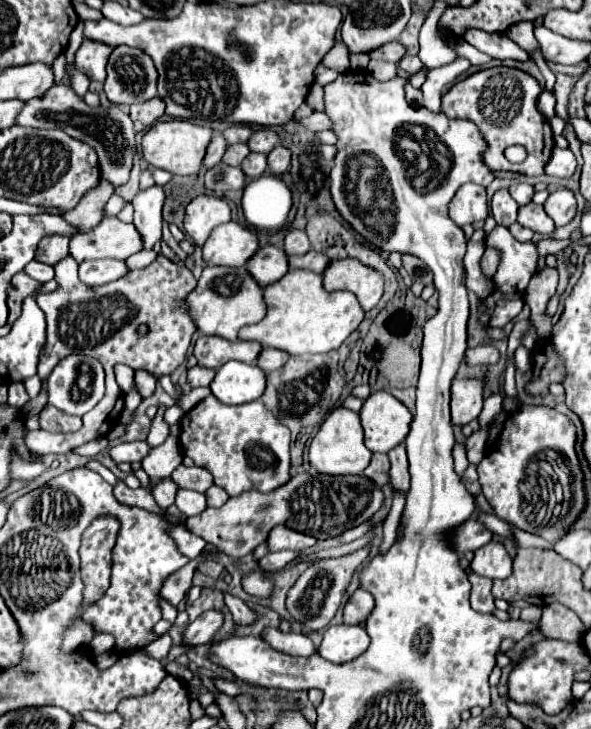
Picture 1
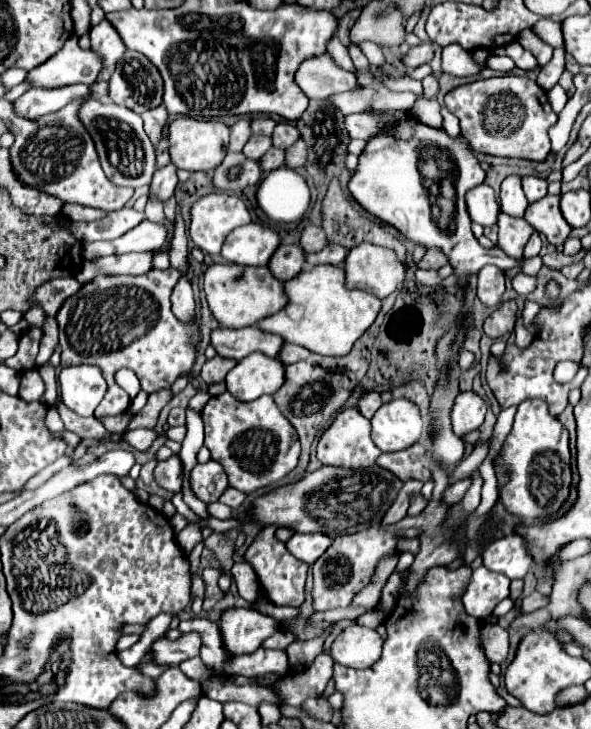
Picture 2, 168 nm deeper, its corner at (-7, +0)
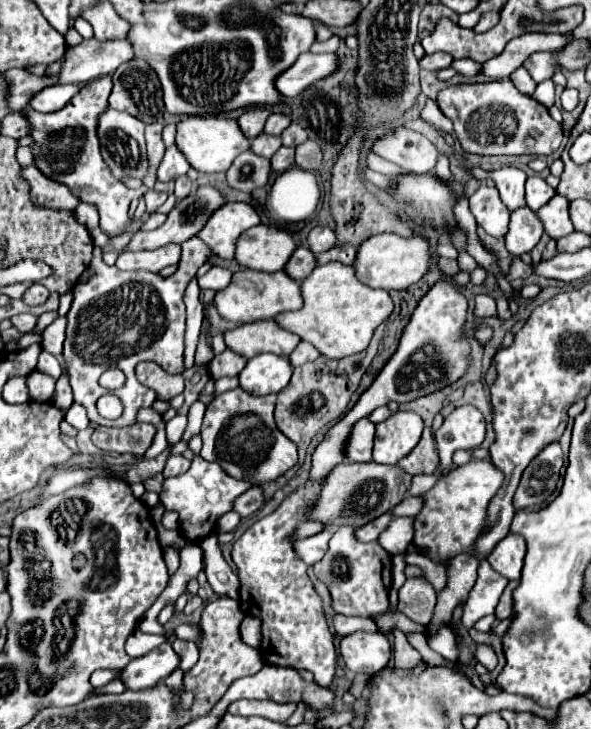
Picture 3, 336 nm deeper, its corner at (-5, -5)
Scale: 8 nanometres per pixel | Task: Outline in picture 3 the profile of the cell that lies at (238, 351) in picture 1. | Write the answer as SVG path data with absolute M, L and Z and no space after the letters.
M273 319L245 323L237 329L225 331L225 345L245 359L251 359L259 353L287 357L299 345L299 341L301 339L295 333L277 327Z

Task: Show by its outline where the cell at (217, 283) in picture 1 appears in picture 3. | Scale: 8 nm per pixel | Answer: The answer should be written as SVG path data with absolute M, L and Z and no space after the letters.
M237 271L233 273L231 283L215 293L213 305L217 307L219 315L227 321L235 323L251 323L251 321L261 321L261 319L273 319L275 315L283 311L295 311L303 307L301 299L301 289L299 283L287 277L283 271L275 273L261 273L261 271Z

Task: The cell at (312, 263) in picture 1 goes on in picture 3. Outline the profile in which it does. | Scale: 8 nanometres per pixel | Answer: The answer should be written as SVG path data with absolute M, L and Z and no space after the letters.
M335 245L329 251L317 255L317 265L325 265L331 261L339 261L343 265L353 265L355 251L357 251L357 247L353 247L353 245Z

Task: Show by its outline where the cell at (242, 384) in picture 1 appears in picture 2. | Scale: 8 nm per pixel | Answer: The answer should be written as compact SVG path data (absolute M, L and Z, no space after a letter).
M253 352L245 360L239 360L239 364L225 378L227 390L243 402L255 400L263 394L275 394L275 390L281 388L283 380L283 362L261 352Z

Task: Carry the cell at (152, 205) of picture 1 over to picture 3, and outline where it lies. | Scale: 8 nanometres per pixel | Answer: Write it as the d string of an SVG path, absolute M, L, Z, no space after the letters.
M173 145L165 151L165 157L157 169L157 181L161 183L169 183L173 179L177 179L179 175L189 171L189 163L183 159L183 155L179 153L179 149Z

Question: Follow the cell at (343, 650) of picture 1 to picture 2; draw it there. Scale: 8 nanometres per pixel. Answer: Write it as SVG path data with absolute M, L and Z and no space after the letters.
M351 624L345 628L331 646L331 658L347 668L369 668L381 656L383 638L377 630Z

